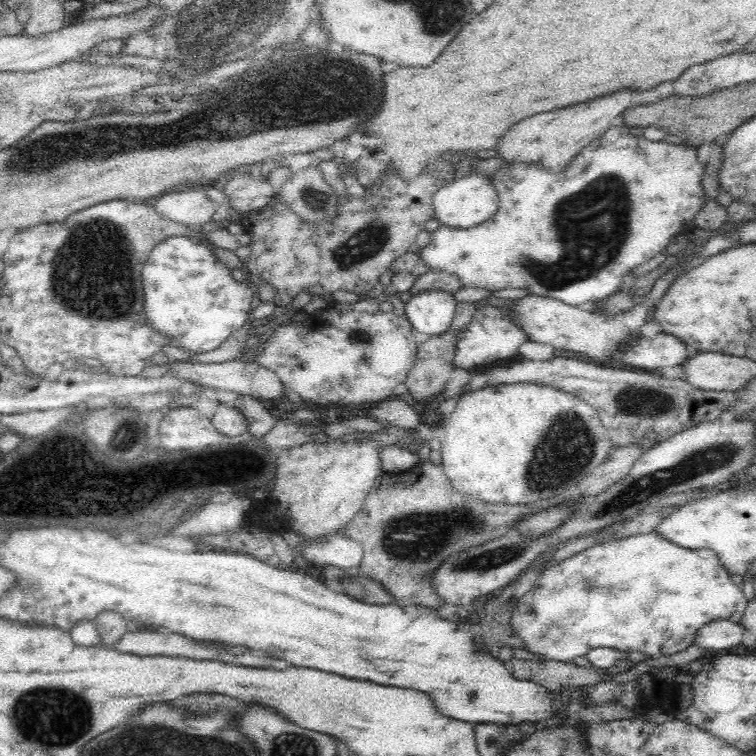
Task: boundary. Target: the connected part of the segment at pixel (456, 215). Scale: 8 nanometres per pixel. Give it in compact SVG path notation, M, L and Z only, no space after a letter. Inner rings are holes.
M474 172L465 177L454 179L446 186L438 188L432 196L434 218L437 218L442 225L453 229L470 228L490 220L498 210L498 202L500 202L498 192L494 190L490 178Z

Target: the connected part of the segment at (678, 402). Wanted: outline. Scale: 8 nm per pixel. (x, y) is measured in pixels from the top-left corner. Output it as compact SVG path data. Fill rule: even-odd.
M564 355L562 357L557 357L548 361L530 361L519 358L516 361L512 361L511 363L503 363L502 365L490 366L489 368L482 368L482 371L486 377L488 377L488 387L500 385L500 384L519 384L519 383L527 383L527 384L538 384L545 385L548 387L556 388L560 391L568 392L572 396L579 397L580 400L587 402L592 408L595 408L599 418L601 419L601 424L606 427L608 431L608 435L610 440L612 441L613 447L623 447L628 445L638 445L638 447L642 447L642 452L645 450L651 449L655 447L658 443L661 443L663 440L668 438L672 438L678 434L678 432L684 432L686 430L690 430L694 428L694 426L698 426L698 424L702 424L702 422L712 422L712 420L720 420L722 416L722 412L728 412L725 410L726 406L733 404L734 402L734 392L728 392L728 390L722 390L722 392L714 392L714 390L701 390L698 388L693 388L685 382L684 380L673 380L670 378L665 378L663 375L660 375L658 372L632 372L632 370L618 370L618 368L606 368L605 366L596 364L588 364L589 360L581 359L575 356Z

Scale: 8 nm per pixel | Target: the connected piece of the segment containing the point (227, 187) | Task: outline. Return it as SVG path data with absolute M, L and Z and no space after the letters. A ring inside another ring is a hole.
M261 170L248 176L244 174L238 178L228 178L221 185L229 206L240 215L265 207L278 194Z

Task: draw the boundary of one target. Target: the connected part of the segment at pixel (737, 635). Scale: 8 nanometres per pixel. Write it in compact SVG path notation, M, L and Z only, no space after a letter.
M718 619L699 628L694 645L708 651L732 649L743 644L745 628L730 619Z

